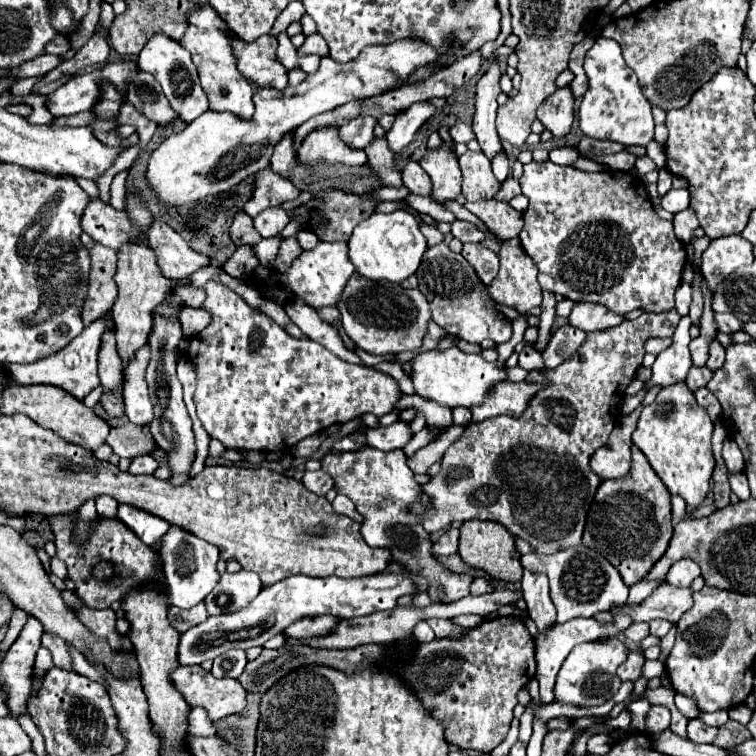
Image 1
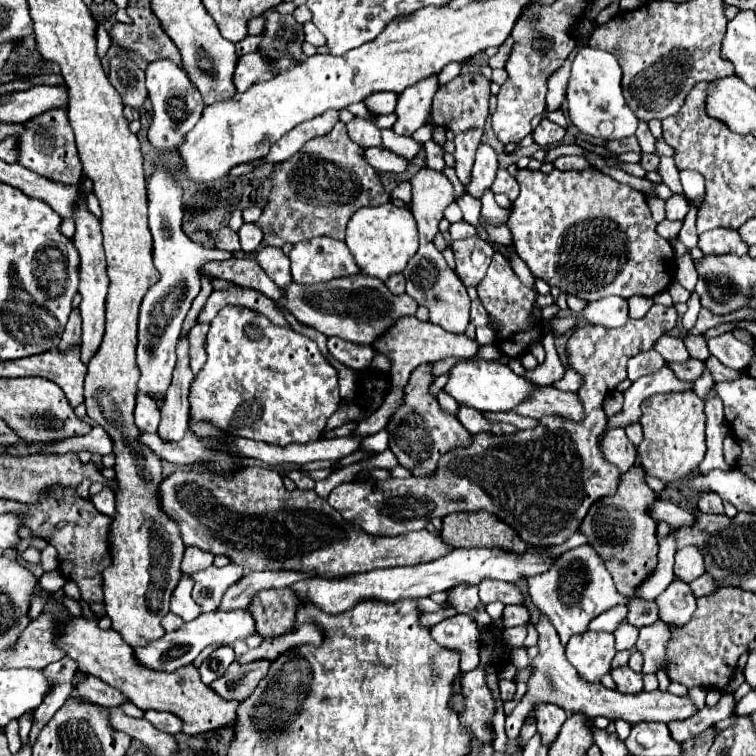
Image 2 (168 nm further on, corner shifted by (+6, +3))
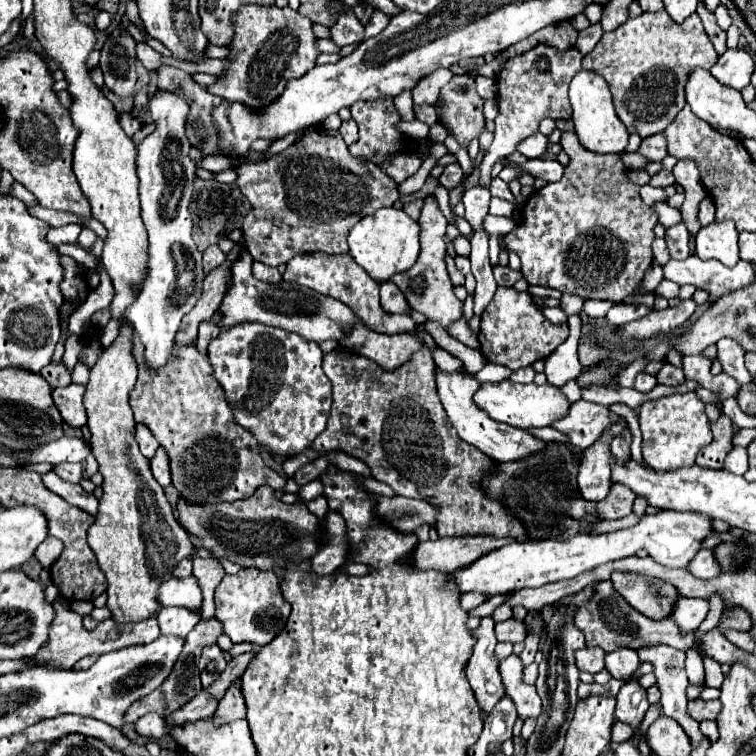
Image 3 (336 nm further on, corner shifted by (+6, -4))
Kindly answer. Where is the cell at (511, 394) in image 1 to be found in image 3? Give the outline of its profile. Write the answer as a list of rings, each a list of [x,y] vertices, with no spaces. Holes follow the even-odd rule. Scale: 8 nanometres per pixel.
[[[581,399],[573,403],[571,413],[563,417],[563,421],[555,421],[553,427],[569,435],[569,443],[577,449],[587,449],[605,435],[605,431],[611,427],[611,421],[607,407]]]

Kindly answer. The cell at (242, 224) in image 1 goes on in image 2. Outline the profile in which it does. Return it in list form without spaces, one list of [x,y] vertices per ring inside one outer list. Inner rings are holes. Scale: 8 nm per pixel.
[[[229,226],[221,228],[219,234],[217,234],[217,240],[215,240],[215,246],[219,250],[229,250],[229,252],[237,252],[241,250],[241,244],[239,244],[239,234],[235,230],[231,230]]]

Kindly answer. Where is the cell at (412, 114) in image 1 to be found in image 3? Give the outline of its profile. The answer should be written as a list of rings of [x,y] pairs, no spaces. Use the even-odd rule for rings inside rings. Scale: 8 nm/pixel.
[[[437,69],[435,73],[429,73],[427,77],[423,77],[413,87],[413,103],[435,105],[441,87],[447,85],[447,81],[451,81],[451,77],[453,77],[453,73],[449,69]]]

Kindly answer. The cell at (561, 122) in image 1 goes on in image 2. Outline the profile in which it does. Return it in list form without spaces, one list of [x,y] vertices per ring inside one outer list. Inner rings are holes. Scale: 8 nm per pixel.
[[[543,118],[541,124],[533,130],[533,138],[541,146],[547,146],[547,144],[553,144],[553,142],[561,142],[563,136],[565,136],[565,128],[561,128],[559,124],[551,122],[549,118]]]

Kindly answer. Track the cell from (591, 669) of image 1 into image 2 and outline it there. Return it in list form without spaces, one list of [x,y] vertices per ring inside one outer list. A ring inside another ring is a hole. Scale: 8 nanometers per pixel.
[[[577,634],[567,642],[567,660],[575,666],[585,682],[601,682],[603,674],[611,672],[611,660],[617,654],[613,634]]]

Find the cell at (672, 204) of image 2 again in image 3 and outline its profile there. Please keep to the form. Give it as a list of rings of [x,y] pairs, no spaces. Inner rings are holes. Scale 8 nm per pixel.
[[[683,223],[667,229],[665,241],[669,245],[669,253],[673,259],[687,259],[689,257],[689,233]]]

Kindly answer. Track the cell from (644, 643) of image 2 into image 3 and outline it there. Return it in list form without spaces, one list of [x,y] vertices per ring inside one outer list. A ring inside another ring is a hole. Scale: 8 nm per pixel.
[[[659,645],[655,649],[641,649],[637,651],[639,653],[639,659],[645,663],[649,661],[653,665],[653,673],[657,675],[657,687],[661,689],[661,705],[663,705],[663,715],[665,717],[671,717],[675,719],[681,729],[687,733],[689,741],[691,741],[691,749],[695,749],[705,737],[703,733],[699,731],[699,723],[693,721],[689,715],[687,715],[687,697],[685,697],[685,689],[689,685],[687,681],[687,673],[685,673],[685,653],[679,651],[679,649],[671,649],[671,647],[665,647],[665,645]]]

